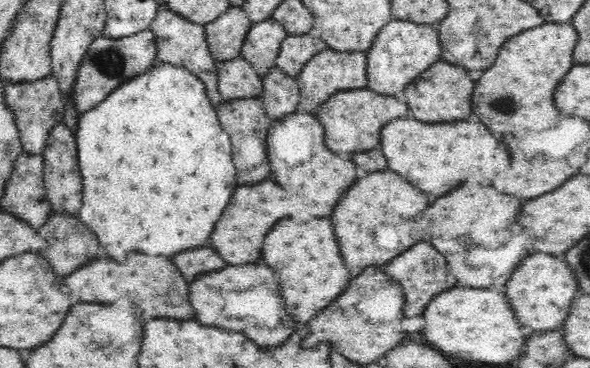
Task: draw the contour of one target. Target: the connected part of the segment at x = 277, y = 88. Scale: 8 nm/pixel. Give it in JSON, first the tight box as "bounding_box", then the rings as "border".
{"bounding_box":[261,66,301,120],"border":[[[274,66],[262,76],[262,80],[264,92],[261,98],[264,100],[265,111],[272,120],[280,120],[299,110],[301,97],[297,79]]]}

